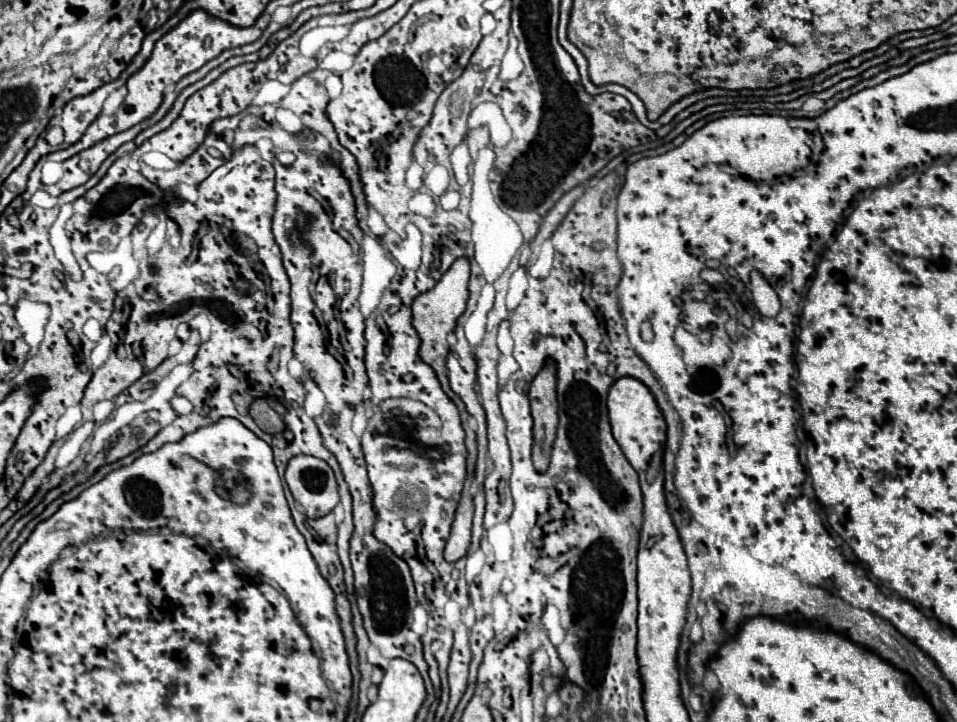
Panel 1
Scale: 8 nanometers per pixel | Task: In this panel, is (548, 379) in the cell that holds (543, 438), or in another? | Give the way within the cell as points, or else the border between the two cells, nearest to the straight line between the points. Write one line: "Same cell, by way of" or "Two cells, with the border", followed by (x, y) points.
Same cell, by way of (546, 438)

